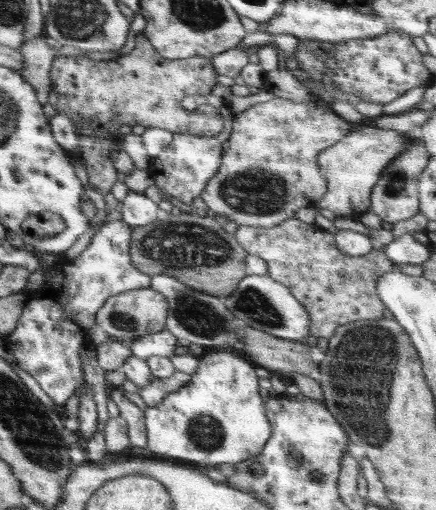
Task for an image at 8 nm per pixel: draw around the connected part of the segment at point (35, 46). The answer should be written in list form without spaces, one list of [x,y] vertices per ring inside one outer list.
[[[39,35],[23,42],[19,51],[23,55],[24,67],[18,73],[35,88],[37,100],[43,106],[52,89],[50,70],[57,49],[53,50]]]

